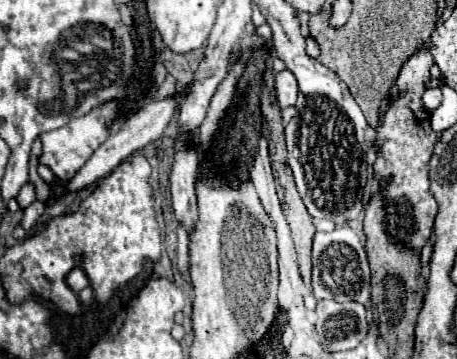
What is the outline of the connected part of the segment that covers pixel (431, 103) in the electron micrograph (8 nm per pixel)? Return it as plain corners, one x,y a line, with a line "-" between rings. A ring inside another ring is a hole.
429,88
423,94
423,104
425,104
427,112
433,112
441,104
441,88

